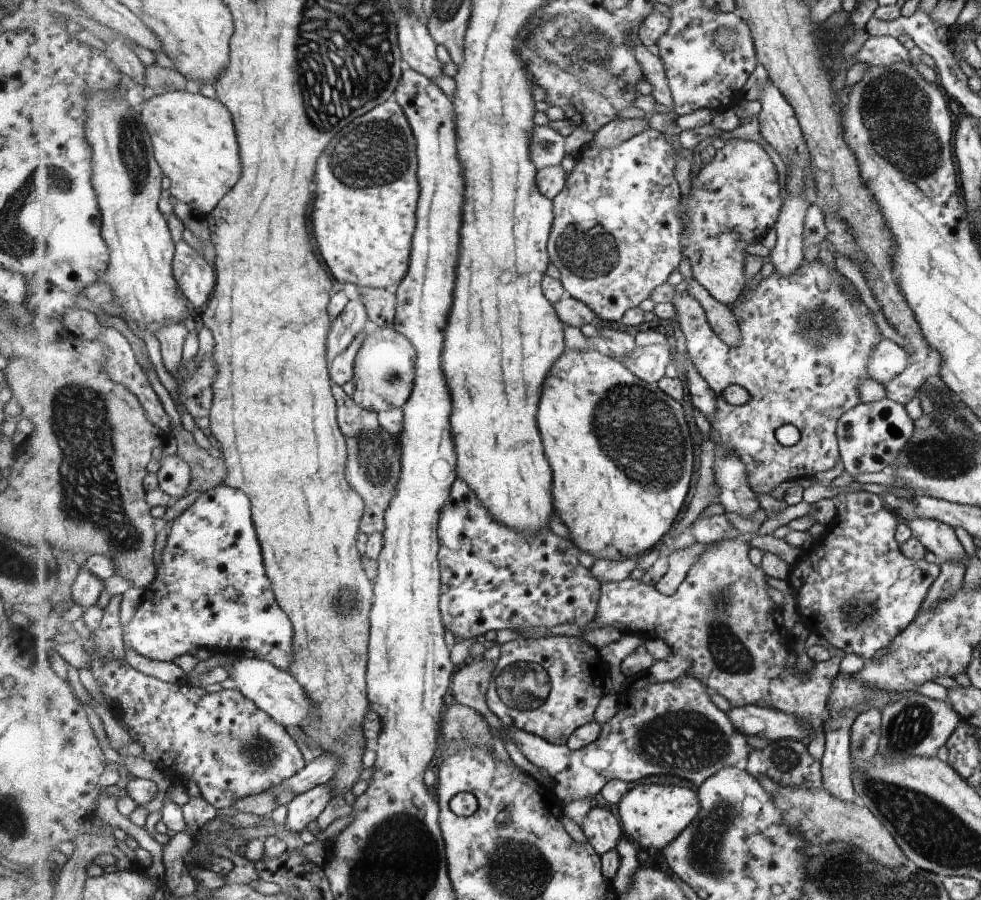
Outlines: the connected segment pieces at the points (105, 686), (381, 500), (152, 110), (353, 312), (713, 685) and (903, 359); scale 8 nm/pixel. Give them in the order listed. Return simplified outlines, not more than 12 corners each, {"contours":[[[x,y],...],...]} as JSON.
{"contours":[[[83,649],[115,718],[216,809],[306,767],[237,688]],[[333,384],[348,439],[360,530],[383,534],[399,489],[401,445],[378,413]],[[219,98],[139,107],[172,196],[209,216],[244,166]],[[349,301],[332,321],[330,363],[351,346],[370,318],[362,301]],[[725,511],[677,594],[601,582],[597,622],[661,638],[732,707],[824,722],[843,657],[801,671],[749,558],[768,519]],[[882,338],[869,363],[884,385],[909,363],[907,353]]]}

